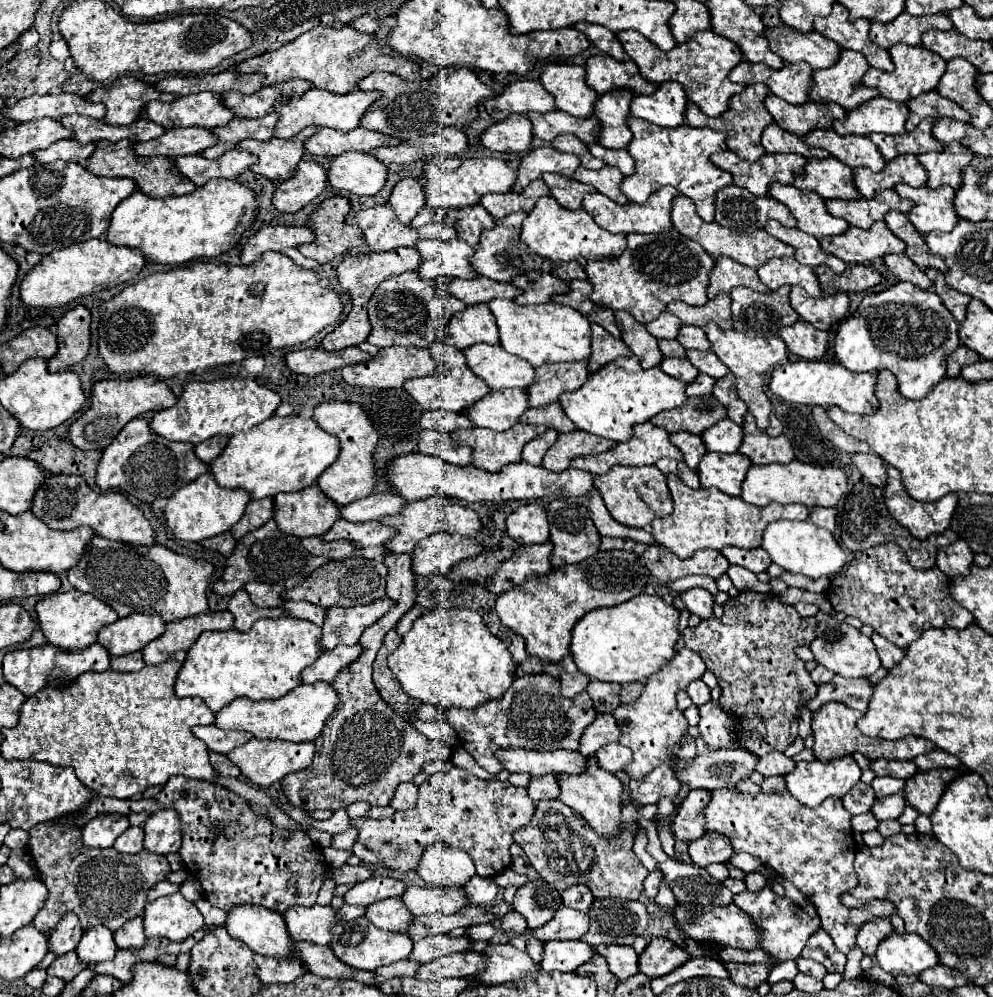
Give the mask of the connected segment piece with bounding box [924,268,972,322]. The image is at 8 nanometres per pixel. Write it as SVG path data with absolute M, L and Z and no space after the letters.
M926 268L924 272L932 280L932 290L942 298L944 306L952 312L952 316L958 322L964 322L964 318L966 318L966 306L968 306L968 302L972 298L968 294L960 294L958 290L952 290L950 286L946 286L946 280L944 280L942 272L938 272L934 268Z

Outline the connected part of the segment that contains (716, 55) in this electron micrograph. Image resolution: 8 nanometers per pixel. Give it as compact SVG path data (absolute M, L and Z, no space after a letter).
M636 30L618 32L616 38L620 40L624 52L638 64L640 74L646 80L650 80L654 84L662 84L666 80L674 80L674 82L682 84L684 90L686 90L688 100L694 102L708 116L724 114L728 110L728 100L744 88L742 84L734 84L734 82L728 80L728 72L736 64L742 62L740 48L736 48L728 38L722 38L722 36L714 34L712 30L698 32L688 42L678 44L672 50L668 50L668 52L658 50L652 42L648 42Z

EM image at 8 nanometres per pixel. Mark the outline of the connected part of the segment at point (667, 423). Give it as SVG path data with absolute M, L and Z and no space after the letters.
M698 396L688 398L680 408L652 416L650 422L658 428L664 428L668 434L682 430L690 434L702 434L722 418L726 418L724 406L714 396Z

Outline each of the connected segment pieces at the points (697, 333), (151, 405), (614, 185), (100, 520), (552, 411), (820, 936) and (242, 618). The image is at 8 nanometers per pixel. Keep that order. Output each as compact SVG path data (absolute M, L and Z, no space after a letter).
M682 326L680 328L680 334L676 336L676 340L688 350L688 348L694 348L694 350L710 350L710 342L704 334L702 328L698 326Z
M136 376L136 378L122 378L122 380L100 380L92 386L92 394L90 394L90 408L72 422L72 426L68 428L68 440L80 448L80 450L104 450L116 436L118 432L122 430L124 424L128 424L132 418L144 414L144 412L150 412L150 410L160 410L160 408L170 408L172 404L176 402L174 394L170 392L170 388L152 378L152 376Z
M604 166L600 170L588 170L588 168L578 168L576 174L574 174L574 180L578 182L584 182L584 184L590 184L594 186L600 194L608 196L610 200L618 202L618 204L626 204L628 198L620 192L618 184L622 182L622 172L616 170L614 166Z
M46 474L44 484L34 494L30 512L40 518L52 530L72 530L78 526L90 526L98 536L106 540L118 540L128 544L154 544L154 532L144 514L132 506L132 502L120 492L94 492L82 476L76 474Z
M552 402L548 406L540 406L540 408L528 408L520 416L520 422L534 424L534 426L546 426L546 428L552 428L556 432L576 430L576 426L572 422L568 422L568 418L566 418L562 406L558 406L558 402Z
M822 928L816 930L816 934L812 934L812 938L808 938L808 942L802 950L802 958L810 958L810 960L822 964L828 972L838 972L838 974L844 972L844 964L846 964L846 956L842 952L838 952L832 938Z
M240 588L228 602L228 610L234 614L234 628L238 632L248 632L252 624L260 618L280 618L286 612L282 608L256 608L248 598L246 590Z

